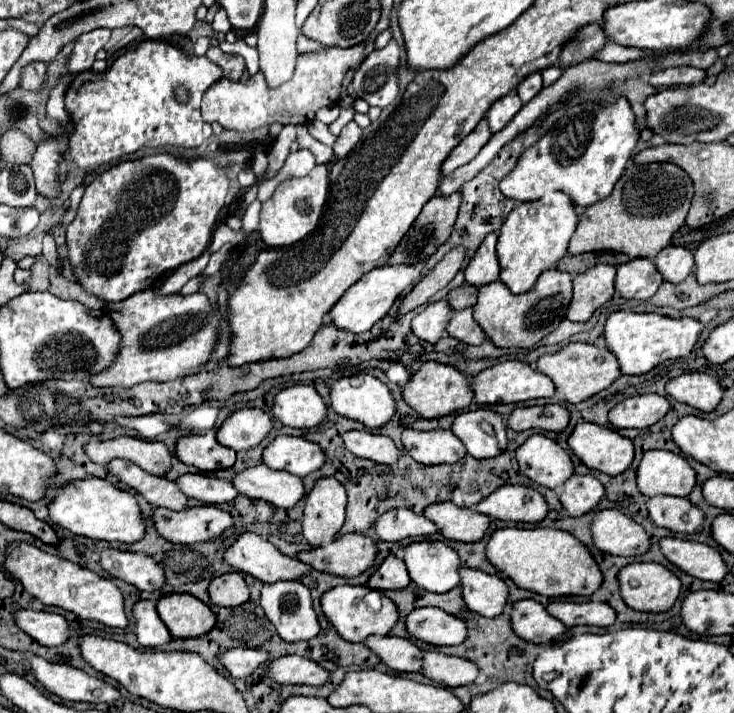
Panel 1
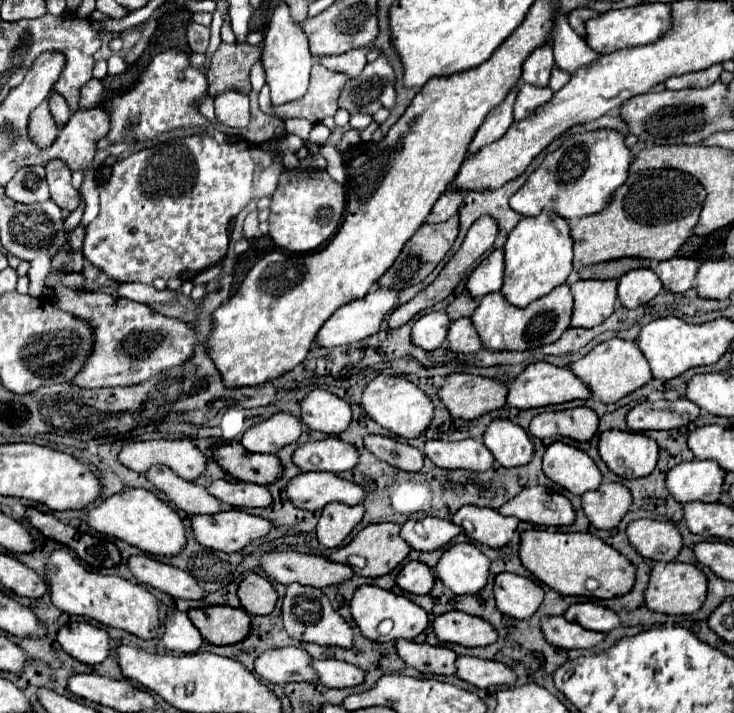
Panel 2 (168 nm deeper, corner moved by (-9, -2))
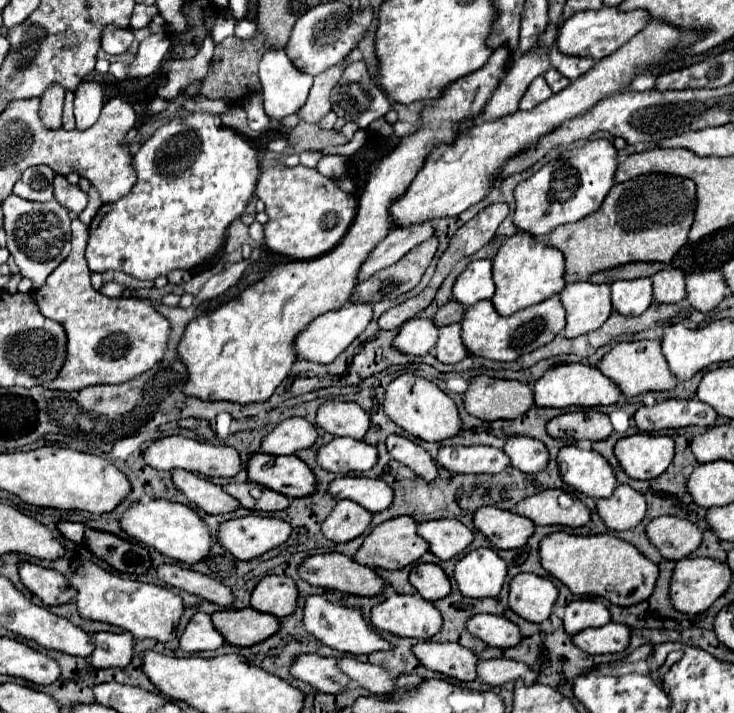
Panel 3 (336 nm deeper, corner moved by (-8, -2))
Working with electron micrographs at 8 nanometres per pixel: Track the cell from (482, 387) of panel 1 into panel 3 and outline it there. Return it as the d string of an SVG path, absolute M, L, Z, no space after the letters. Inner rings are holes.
M561 364L549 368L535 384L533 384L533 402L535 406L551 406L551 408L569 408L569 406L599 406L599 404L617 404L623 402L621 392L609 378L605 378L595 366L589 364Z

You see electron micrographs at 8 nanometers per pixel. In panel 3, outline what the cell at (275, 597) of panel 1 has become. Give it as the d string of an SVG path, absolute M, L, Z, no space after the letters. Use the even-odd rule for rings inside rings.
M309 594L305 596L305 606L303 606L303 630L311 636L315 636L317 640L321 640L325 646L339 650L339 652L347 652L347 654L371 654L377 650L387 650L389 644L375 634L373 628L369 628L369 624L363 620L359 610L353 608L345 608L339 604L331 604L327 602L323 596L319 594Z

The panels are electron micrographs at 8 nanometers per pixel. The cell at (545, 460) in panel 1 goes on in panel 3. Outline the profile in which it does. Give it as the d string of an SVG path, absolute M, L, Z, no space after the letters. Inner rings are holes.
M565 446L557 454L559 474L565 484L591 498L607 498L617 482L607 460L595 450Z

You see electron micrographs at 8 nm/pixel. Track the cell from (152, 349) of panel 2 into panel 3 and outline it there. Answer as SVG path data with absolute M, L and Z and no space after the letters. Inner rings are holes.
M73 218L71 254L53 270L45 286L33 292L41 314L61 322L69 338L65 366L59 378L47 384L55 390L71 392L93 384L123 384L133 380L163 360L171 334L169 320L155 310L151 298L107 298L91 286L85 262L87 228L79 218Z

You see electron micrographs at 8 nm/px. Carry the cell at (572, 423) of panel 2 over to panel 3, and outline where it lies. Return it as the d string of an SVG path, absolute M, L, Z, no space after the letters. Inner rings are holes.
M577 410L577 412L567 412L561 416L555 416L547 422L547 434L553 438L561 438L561 440L605 440L613 428L609 422L607 414L589 410Z

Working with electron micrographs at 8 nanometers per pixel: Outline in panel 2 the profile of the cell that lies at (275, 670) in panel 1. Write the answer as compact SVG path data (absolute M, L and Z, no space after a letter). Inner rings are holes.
M328 658L328 660L316 660L314 670L318 672L318 680L326 688L348 688L358 686L364 682L366 672L354 664L348 664L344 660Z

